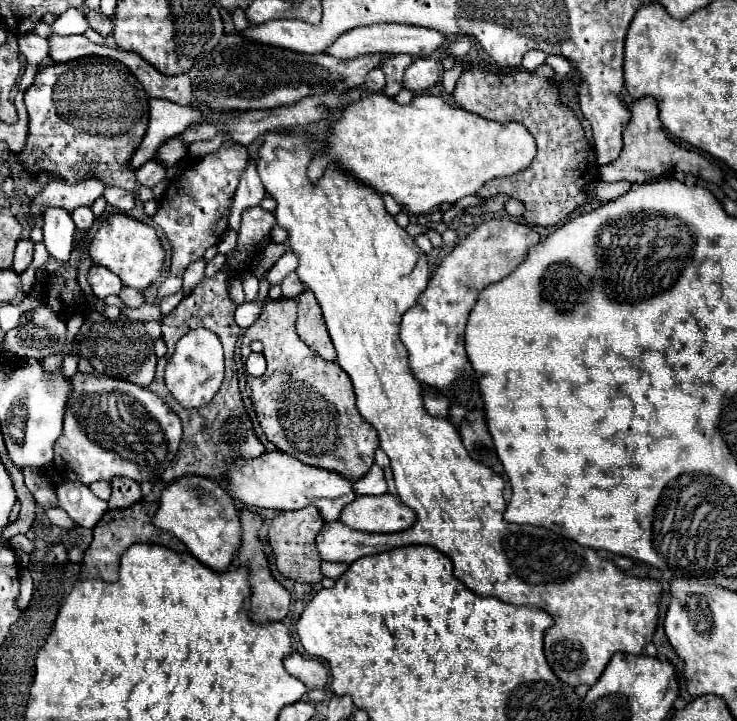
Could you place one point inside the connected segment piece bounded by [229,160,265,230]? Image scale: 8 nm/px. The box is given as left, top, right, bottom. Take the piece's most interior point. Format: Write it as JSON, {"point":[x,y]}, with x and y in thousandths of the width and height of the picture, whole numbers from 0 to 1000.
{"point":[339,266]}

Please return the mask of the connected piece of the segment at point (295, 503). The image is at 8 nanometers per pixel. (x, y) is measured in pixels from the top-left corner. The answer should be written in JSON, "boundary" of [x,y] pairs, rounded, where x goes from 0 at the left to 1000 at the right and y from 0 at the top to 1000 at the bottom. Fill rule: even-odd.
{"boundary":[[[379,624],[360,627],[349,635],[341,635],[338,641],[322,641],[316,638],[316,646],[311,646],[311,688],[322,696],[330,696],[335,702],[346,705],[368,705],[368,707],[408,707],[419,699],[427,699],[433,691],[460,691],[476,682],[476,693],[482,691],[479,685],[479,669],[438,652],[438,649],[422,649],[417,644],[408,644],[403,635],[384,630]]]}

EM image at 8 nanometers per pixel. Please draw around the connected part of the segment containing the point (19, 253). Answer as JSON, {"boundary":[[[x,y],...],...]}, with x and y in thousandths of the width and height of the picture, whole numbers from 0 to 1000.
{"boundary":[[[26,333],[23,347],[20,347],[20,361],[18,361],[18,377],[28,380],[39,372],[45,361],[45,336],[42,333]]]}

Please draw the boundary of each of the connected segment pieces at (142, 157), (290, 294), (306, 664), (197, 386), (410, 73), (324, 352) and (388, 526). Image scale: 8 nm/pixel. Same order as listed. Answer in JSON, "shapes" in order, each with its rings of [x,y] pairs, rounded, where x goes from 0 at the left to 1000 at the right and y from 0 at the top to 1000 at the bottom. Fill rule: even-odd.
{"shapes":[[[[205,136],[202,147],[205,147],[202,178],[191,202],[186,205],[186,214],[178,219],[180,233],[189,233],[199,222],[205,222],[218,197],[246,186],[251,178],[256,178],[256,172],[275,166],[275,158],[270,153],[251,150],[243,144],[227,144],[224,139]]],[[[398,377],[398,380],[392,380],[392,383],[384,388],[381,399],[384,399],[384,413],[403,413],[403,411],[411,405],[411,391],[408,391],[408,388],[403,386],[403,380]]],[[[392,904],[384,913],[384,921],[387,921],[387,929],[395,938],[406,940],[417,954],[441,954],[444,929],[433,915],[417,913],[417,910],[406,907],[406,904]]],[[[265,455],[254,460],[240,474],[237,488],[227,502],[224,510],[227,541],[248,566],[256,569],[256,566],[278,563],[300,538],[300,530],[303,530],[303,483],[297,469],[278,455]]],[[[569,80],[563,83],[552,100],[547,119],[560,128],[574,128],[585,122],[596,111],[596,89],[590,80]]],[[[414,402],[406,413],[406,433],[403,433],[403,463],[406,469],[425,483],[436,497],[455,499],[452,474],[446,469],[446,460],[441,458],[441,444],[436,441],[436,427],[430,424],[430,416],[422,402]]],[[[487,688],[465,705],[463,724],[495,738],[547,738],[563,727],[563,710],[541,688]]]]}

